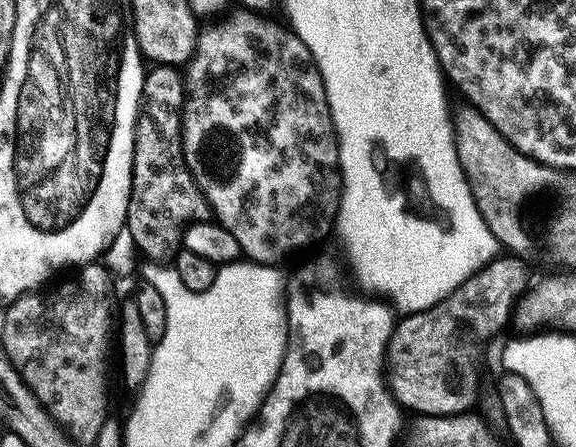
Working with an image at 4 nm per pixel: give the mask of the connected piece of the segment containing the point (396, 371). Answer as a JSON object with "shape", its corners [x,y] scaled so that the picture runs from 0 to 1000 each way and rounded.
{"shape":[[[892,575],[873,577],[880,579],[856,579],[826,615],[806,624],[800,640],[778,649],[759,685],[701,702],[688,720],[679,761],[672,765],[672,812],[675,864],[694,911],[708,922],[722,919],[719,926],[727,933],[800,928],[823,913],[818,908],[832,884],[832,846],[839,839],[839,792],[845,785],[845,765],[863,756],[878,736],[887,694],[898,687],[894,658],[917,640],[915,615],[908,609],[910,591]]]}

